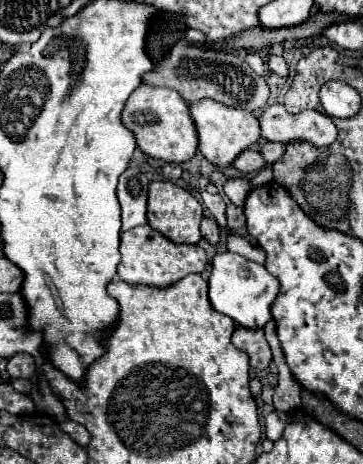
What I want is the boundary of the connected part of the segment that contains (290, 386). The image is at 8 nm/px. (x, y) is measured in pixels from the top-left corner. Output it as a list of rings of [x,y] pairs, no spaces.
[[[271,319],[265,327],[265,339],[269,341],[271,345],[271,351],[273,351],[273,361],[279,369],[279,385],[275,389],[275,395],[273,395],[273,405],[277,411],[293,411],[301,405],[301,385],[295,383],[287,363],[285,363],[285,357],[283,357],[283,351],[281,351],[280,341],[275,335],[275,321]]]

